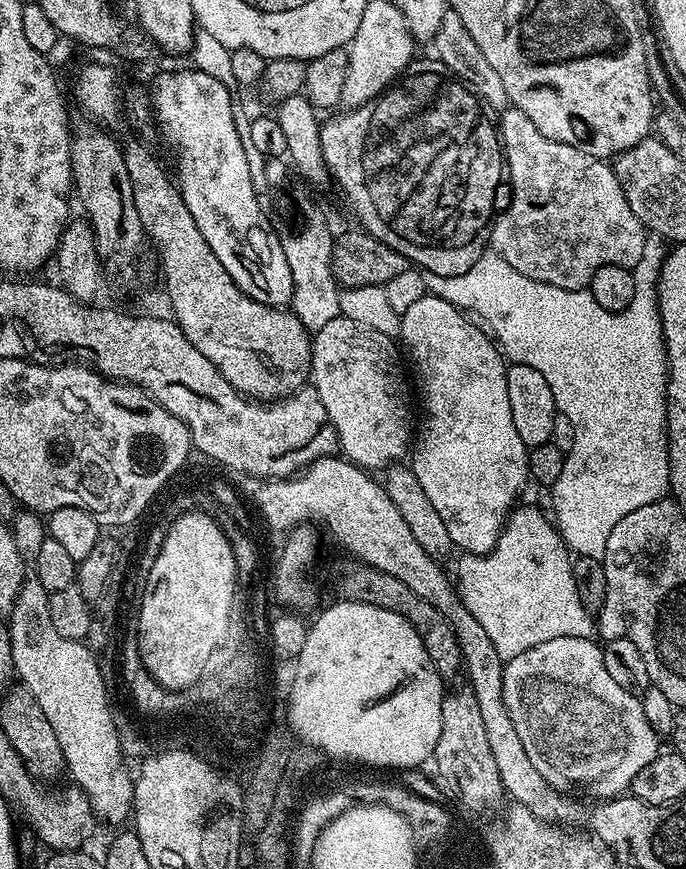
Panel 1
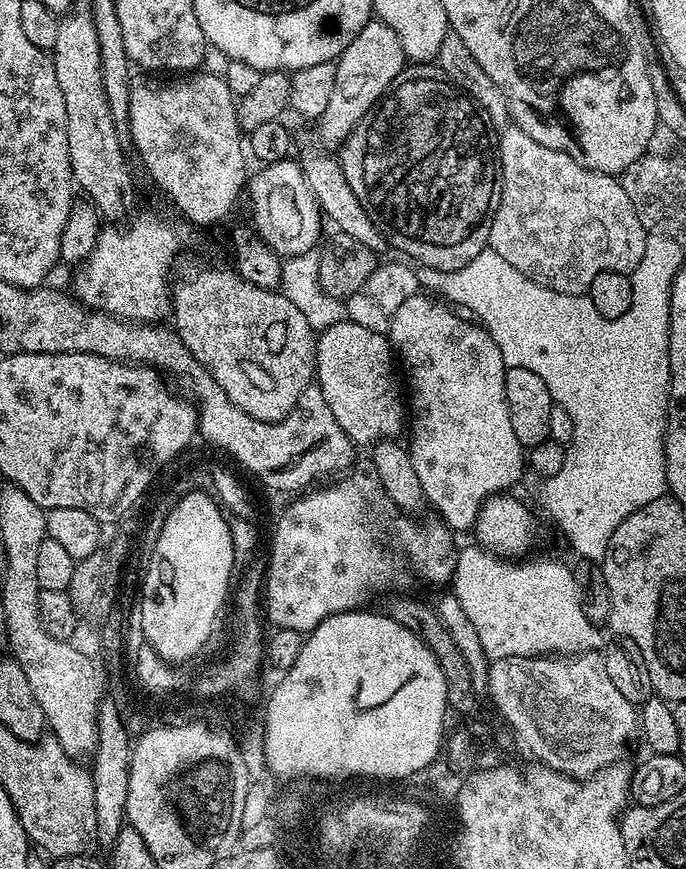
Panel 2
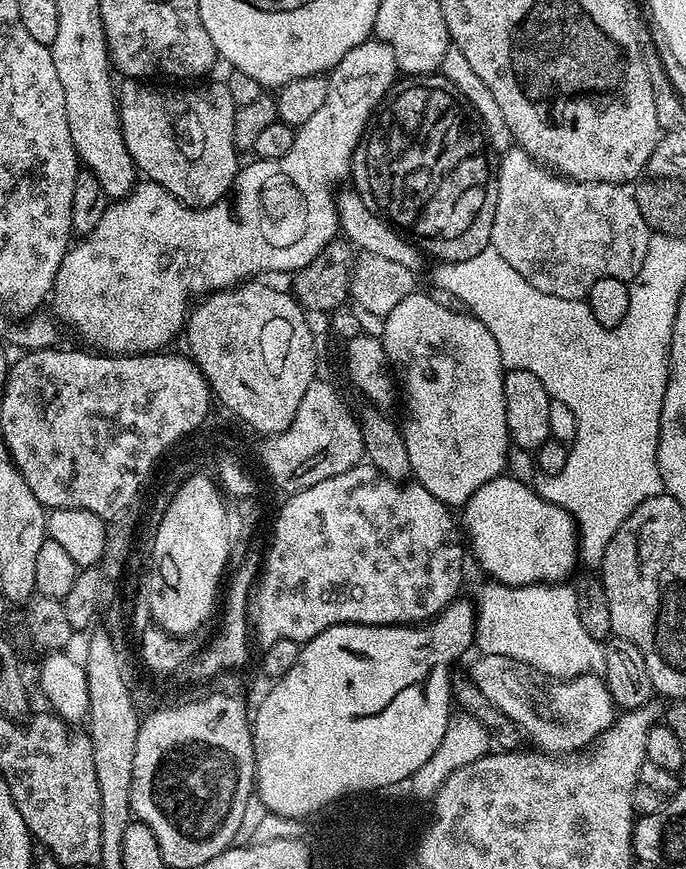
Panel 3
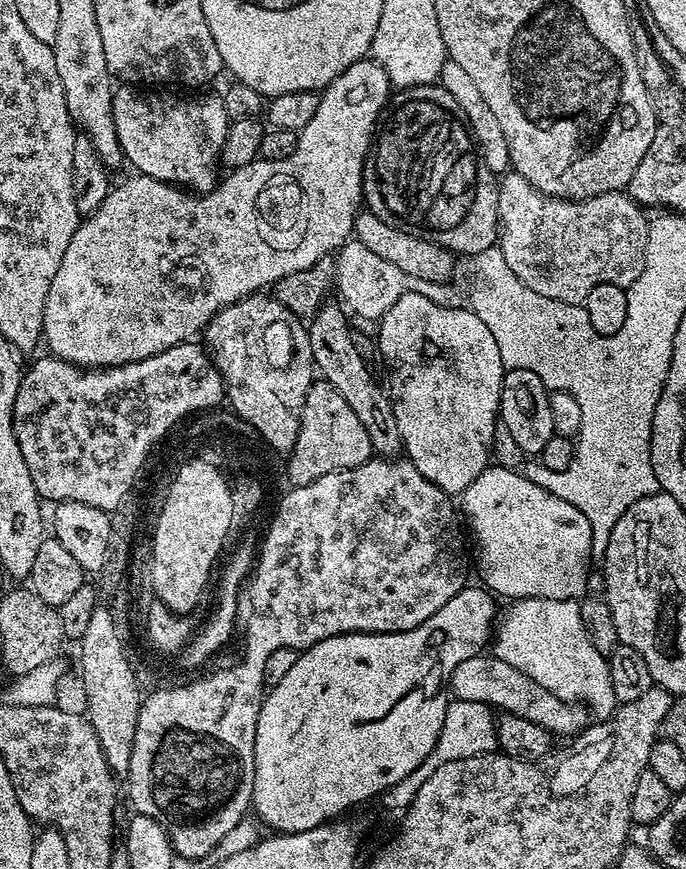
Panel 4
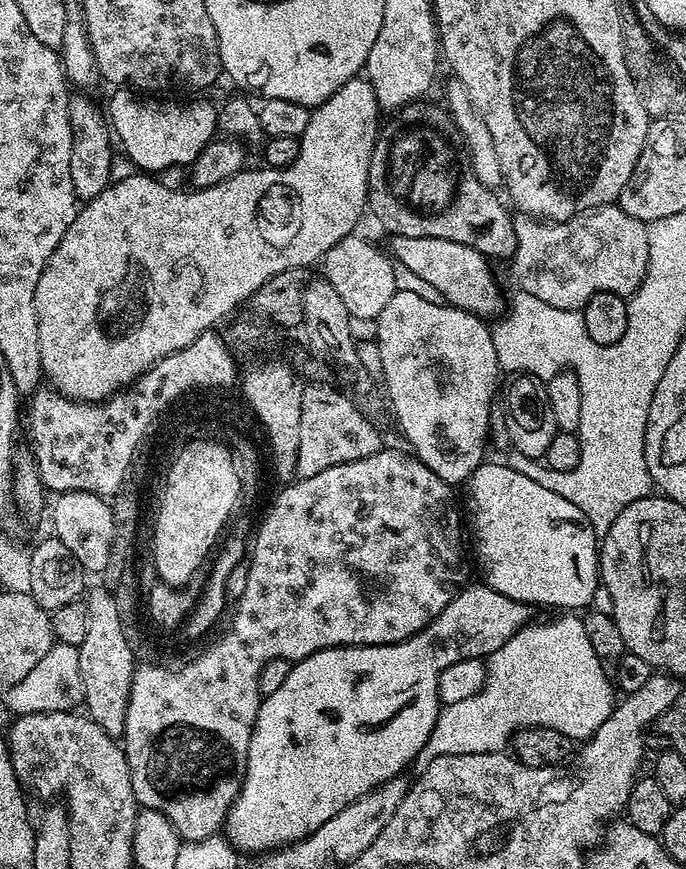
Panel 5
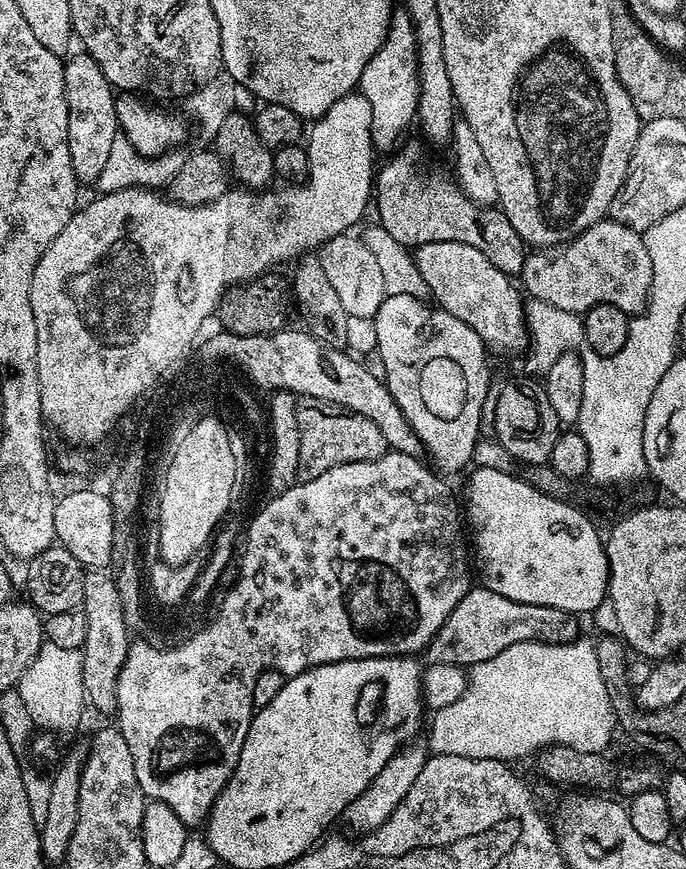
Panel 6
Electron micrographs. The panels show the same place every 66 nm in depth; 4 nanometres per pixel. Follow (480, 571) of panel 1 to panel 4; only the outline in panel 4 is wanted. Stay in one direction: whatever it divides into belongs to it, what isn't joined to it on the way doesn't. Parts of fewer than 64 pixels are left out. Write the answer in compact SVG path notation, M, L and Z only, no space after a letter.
M534 598L517 600L507 606L508 613L505 616L503 613L494 632L496 657L522 670L522 674L541 684L550 694L585 705L593 717L611 716L617 702L614 686L610 686L608 662L605 653L594 650L594 642L586 634L579 603Z

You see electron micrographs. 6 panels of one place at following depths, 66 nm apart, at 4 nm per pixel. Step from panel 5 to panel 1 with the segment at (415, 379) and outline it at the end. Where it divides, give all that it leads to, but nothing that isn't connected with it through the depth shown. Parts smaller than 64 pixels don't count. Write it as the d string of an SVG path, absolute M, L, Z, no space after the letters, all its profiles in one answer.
M427 294L424 295L422 298L419 298L418 302L415 302L412 306L410 306L408 310L404 312L403 315L401 315L399 339L402 341L402 344L404 340L405 345L403 344L403 347L406 349L406 352L406 347L408 347L408 352L410 355L412 355L413 362L416 363L416 372L418 375L420 375L420 388L422 391L424 391L424 425L422 425L421 428L419 425L418 435L415 437L414 447L411 449L410 452L410 467L412 469L412 473L414 473L418 478L418 483L422 485L422 490L426 490L426 498L430 498L430 503L434 506L434 510L438 510L438 514L442 518L442 523L446 525L446 531L449 532L453 545L455 545L455 547L459 549L461 553L471 554L473 556L484 556L498 542L498 538L500 537L501 532L503 532L504 530L504 521L507 520L508 513L512 511L514 505L517 503L517 501L521 499L521 497L519 498L519 496L520 491L522 491L524 488L524 483L529 483L530 480L530 477L528 475L529 447L522 442L522 438L518 438L518 430L514 430L514 418L510 414L510 394L508 393L508 369L506 367L505 357L502 355L499 347L497 347L497 345L494 343L493 337L487 336L486 334L481 332L481 330L478 330L478 327L470 325L461 309L455 308L455 306L453 306L450 302L446 302L442 298L438 298L437 296L431 294Z

